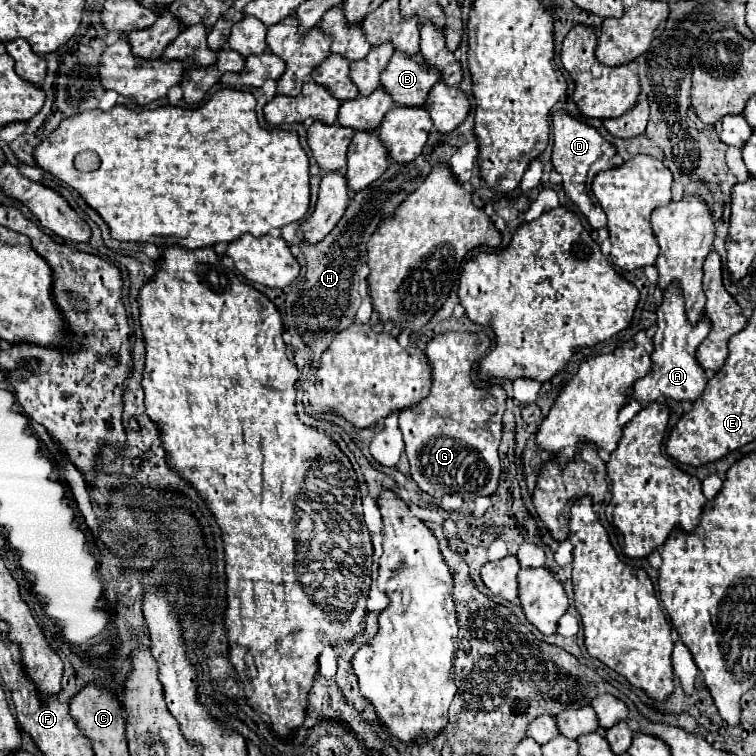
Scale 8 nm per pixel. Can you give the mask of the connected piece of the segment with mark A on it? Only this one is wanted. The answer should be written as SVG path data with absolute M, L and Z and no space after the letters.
M672 281L662 291L662 303L656 315L658 315L658 331L654 335L654 353L652 353L654 371L652 375L642 377L634 385L632 397L638 401L656 401L664 395L666 399L672 397L676 401L694 401L702 395L706 381L708 381L702 365L696 359L696 349L710 333L710 319L700 317L698 323L688 321L688 315L684 309L684 295L682 295L682 287L678 285L678 281Z

